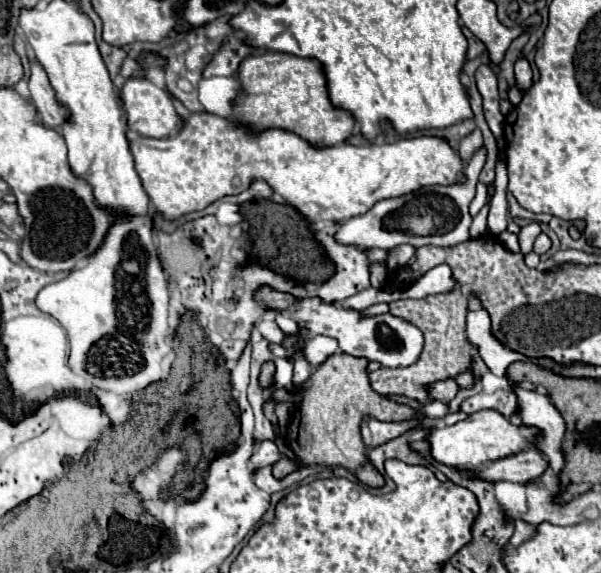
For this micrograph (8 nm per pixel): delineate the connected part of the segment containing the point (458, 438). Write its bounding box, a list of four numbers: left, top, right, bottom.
[428,411,538,469]

